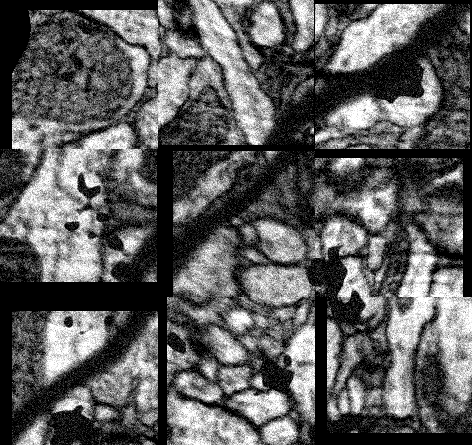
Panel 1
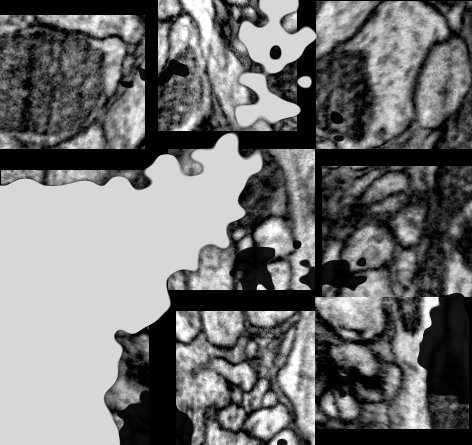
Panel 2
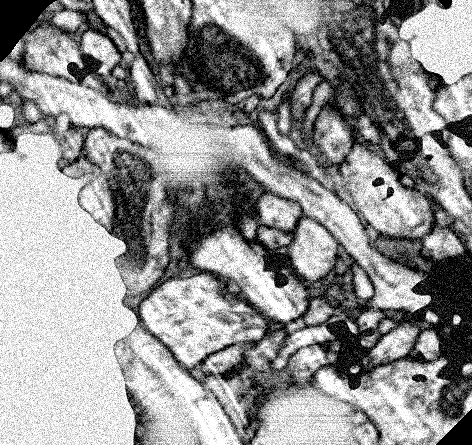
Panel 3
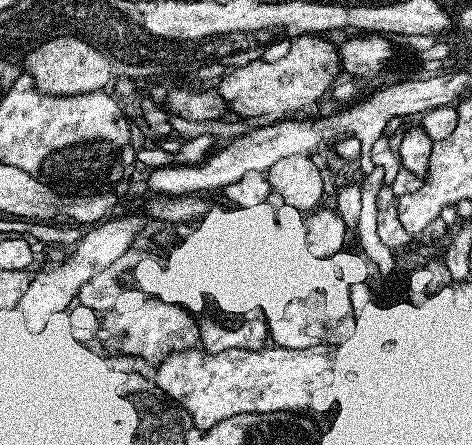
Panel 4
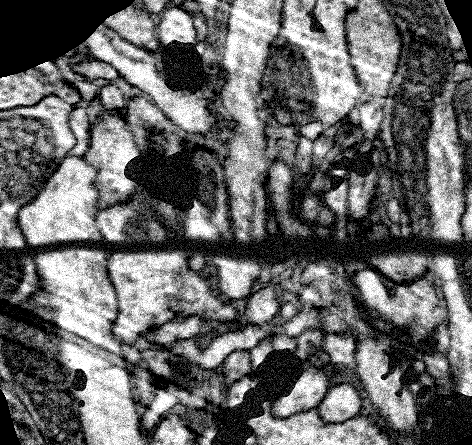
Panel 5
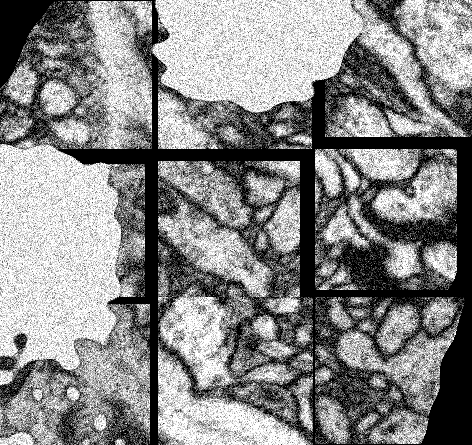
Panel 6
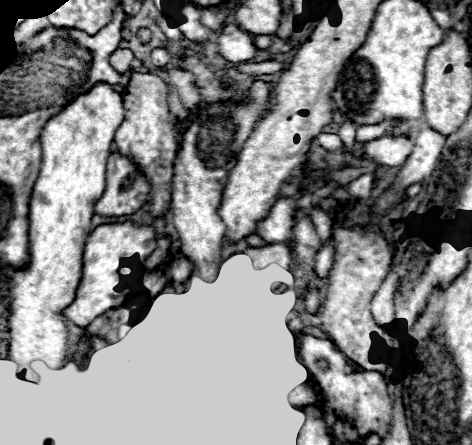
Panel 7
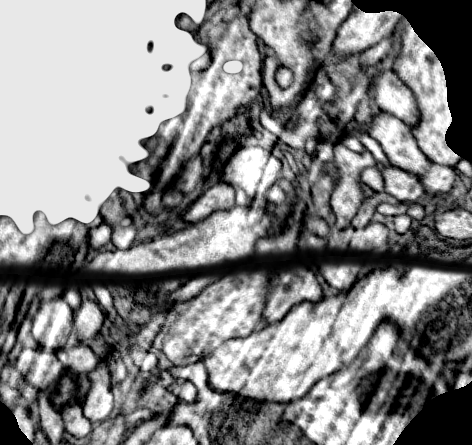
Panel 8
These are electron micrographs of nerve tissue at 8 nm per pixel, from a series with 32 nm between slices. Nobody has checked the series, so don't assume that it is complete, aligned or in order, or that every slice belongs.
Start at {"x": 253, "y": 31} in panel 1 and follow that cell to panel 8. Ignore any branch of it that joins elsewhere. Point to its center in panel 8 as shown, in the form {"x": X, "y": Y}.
{"x": 54, "y": 324}

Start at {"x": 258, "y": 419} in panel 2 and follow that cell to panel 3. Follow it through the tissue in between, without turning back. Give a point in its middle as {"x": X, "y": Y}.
{"x": 393, "y": 346}

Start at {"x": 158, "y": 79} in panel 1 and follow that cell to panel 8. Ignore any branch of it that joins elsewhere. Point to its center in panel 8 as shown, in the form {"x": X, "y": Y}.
{"x": 225, "y": 310}

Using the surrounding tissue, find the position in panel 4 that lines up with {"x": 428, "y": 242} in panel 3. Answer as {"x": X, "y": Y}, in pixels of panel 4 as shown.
{"x": 349, "y": 67}

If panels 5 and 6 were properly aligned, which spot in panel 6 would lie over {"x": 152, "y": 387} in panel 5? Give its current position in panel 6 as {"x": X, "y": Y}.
{"x": 287, "y": 393}

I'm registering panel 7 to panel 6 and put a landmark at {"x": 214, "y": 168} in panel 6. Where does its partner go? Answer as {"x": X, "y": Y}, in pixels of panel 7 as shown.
{"x": 278, "y": 177}

